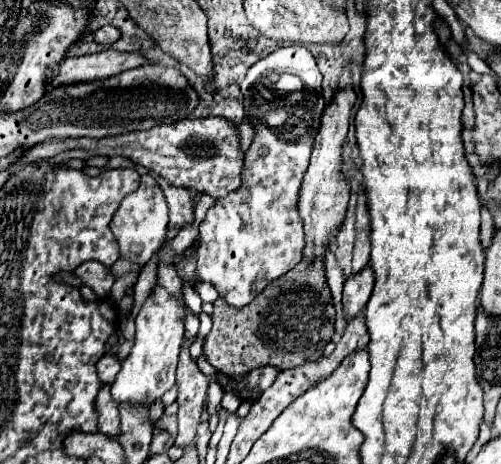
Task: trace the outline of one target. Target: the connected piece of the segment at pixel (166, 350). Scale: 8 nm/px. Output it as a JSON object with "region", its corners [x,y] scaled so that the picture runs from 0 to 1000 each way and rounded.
{"region":[[[305,629],[293,638],[269,685],[273,694],[269,746],[257,772],[246,780],[230,828],[222,832],[222,849],[234,871],[250,862],[261,862],[269,871],[301,871],[309,858],[321,858],[349,828],[349,793],[369,716],[369,698],[365,698],[369,681],[373,681],[373,664],[349,638],[337,638],[333,651],[325,655],[313,655],[305,647]]]}

